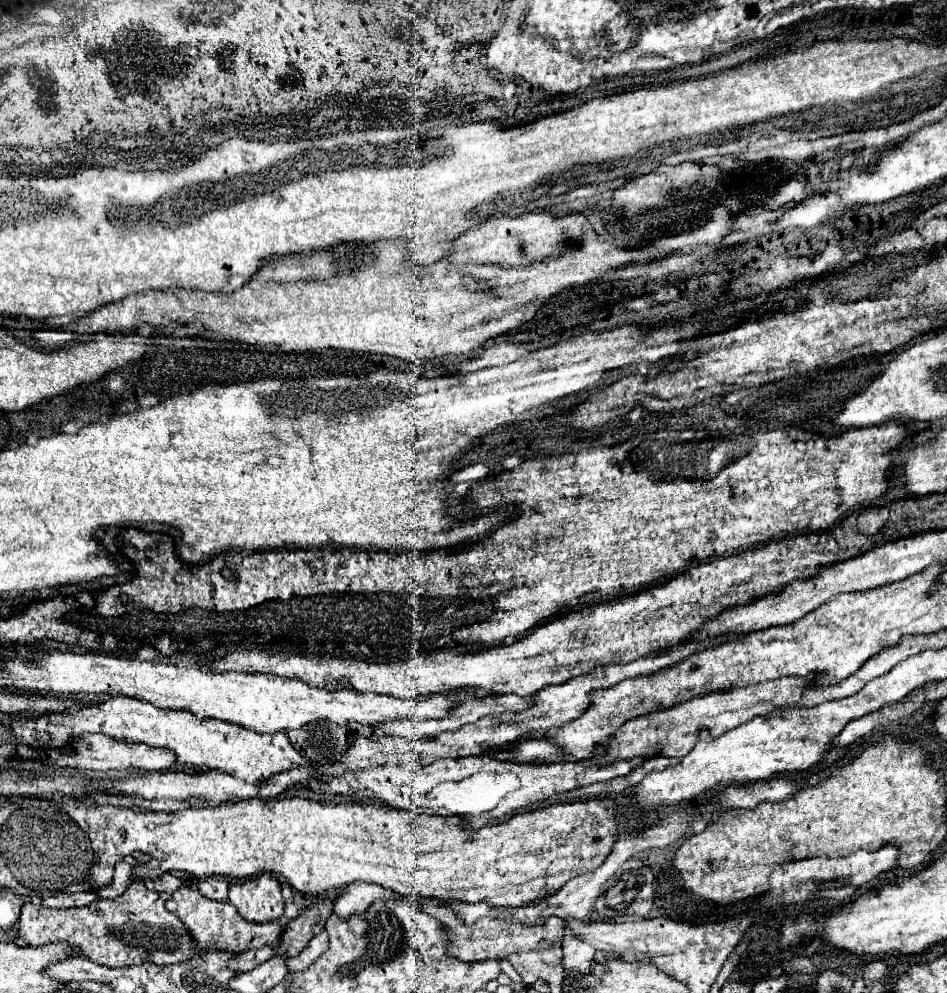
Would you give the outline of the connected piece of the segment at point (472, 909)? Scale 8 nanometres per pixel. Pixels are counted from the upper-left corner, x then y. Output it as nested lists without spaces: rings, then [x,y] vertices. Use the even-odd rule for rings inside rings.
[[[450,903],[450,907],[460,915],[460,919],[466,923],[466,925],[472,925],[478,917],[484,917],[488,915],[494,907],[486,905],[486,903],[478,903],[478,905],[462,905],[462,903]]]

